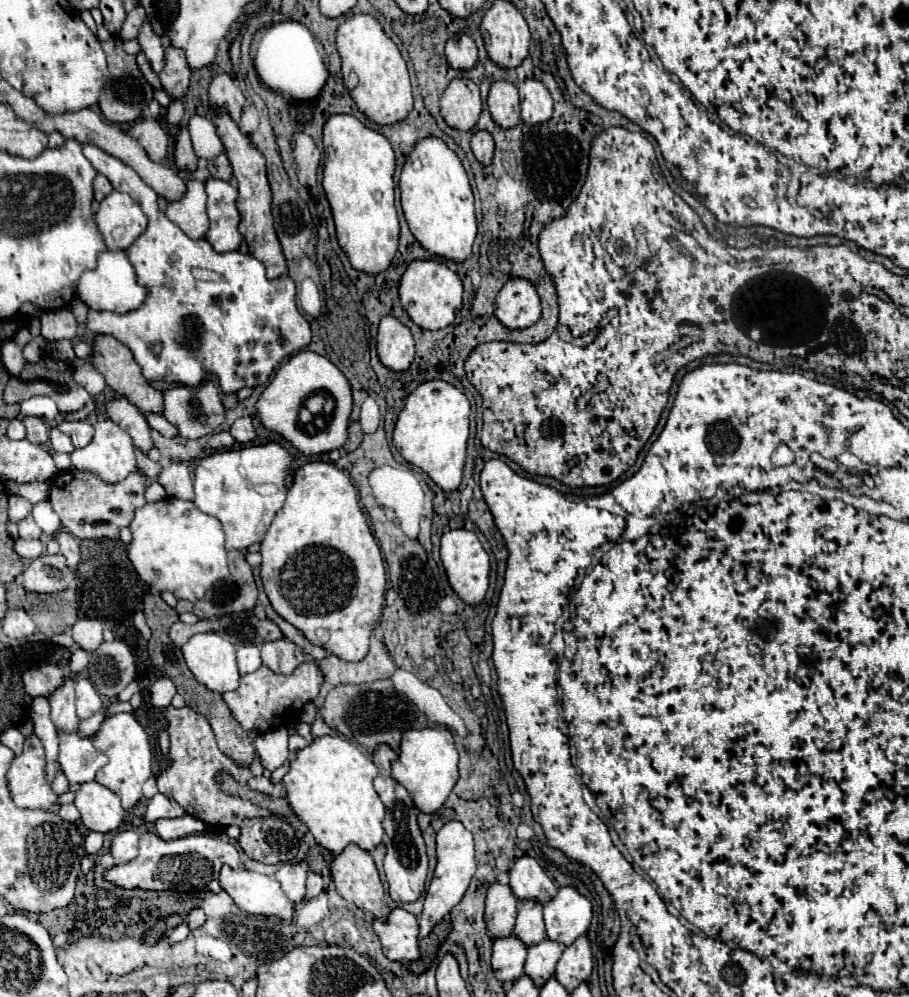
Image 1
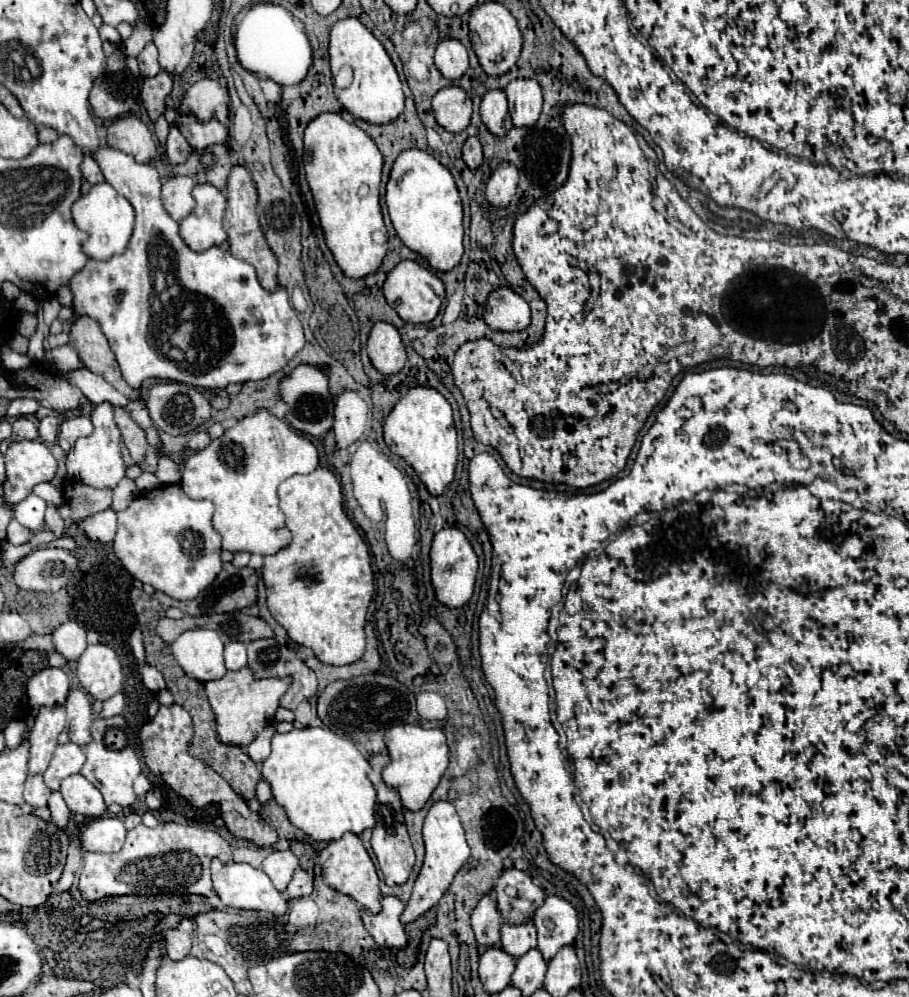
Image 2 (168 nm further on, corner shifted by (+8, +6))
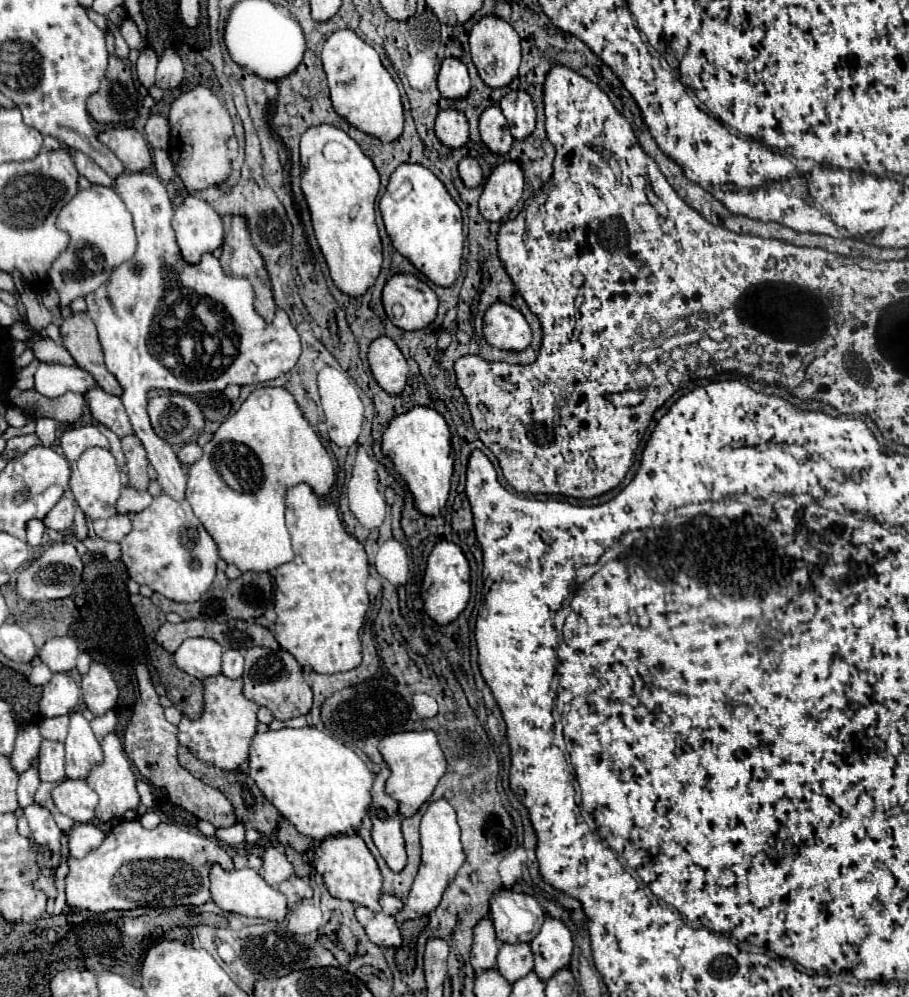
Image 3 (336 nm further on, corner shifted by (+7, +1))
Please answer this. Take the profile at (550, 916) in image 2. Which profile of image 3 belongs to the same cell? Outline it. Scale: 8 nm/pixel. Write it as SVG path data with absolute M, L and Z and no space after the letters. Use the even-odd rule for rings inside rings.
M545 917L541 931L531 941L531 951L535 955L535 973L547 981L557 969L567 967L573 951L573 935L565 921L555 917Z

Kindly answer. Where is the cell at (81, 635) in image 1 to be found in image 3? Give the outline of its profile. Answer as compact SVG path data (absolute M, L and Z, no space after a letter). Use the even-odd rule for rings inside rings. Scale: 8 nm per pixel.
M55 637L49 639L39 649L39 659L53 671L53 673L67 673L75 667L79 655L79 645L71 637Z

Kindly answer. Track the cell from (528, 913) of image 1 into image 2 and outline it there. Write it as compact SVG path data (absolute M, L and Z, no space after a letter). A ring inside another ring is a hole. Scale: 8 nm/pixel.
M532 922L522 926L502 924L502 940L500 948L514 958L524 956L528 950L536 948L536 928Z

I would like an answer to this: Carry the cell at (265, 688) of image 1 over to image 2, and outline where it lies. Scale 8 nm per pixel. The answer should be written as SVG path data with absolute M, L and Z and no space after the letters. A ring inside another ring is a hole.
M248 668L226 672L220 680L204 682L204 690L208 696L208 702L212 706L212 712L216 716L216 736L222 744L244 748L248 746L272 720L274 712L278 708L278 700L288 688L288 678L264 678L254 680L252 672Z

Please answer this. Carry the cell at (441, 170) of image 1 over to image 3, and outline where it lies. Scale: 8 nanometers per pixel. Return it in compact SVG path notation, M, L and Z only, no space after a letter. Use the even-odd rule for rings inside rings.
M403 163L393 171L387 191L379 201L379 209L393 247L433 283L451 287L461 271L463 219L459 205L447 193L439 177L419 163Z

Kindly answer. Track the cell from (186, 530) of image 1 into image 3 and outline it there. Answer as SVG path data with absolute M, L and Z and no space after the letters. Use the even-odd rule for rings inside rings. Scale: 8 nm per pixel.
M161 493L153 497L153 503L147 509L131 515L131 523L131 533L119 541L121 561L125 563L129 577L177 603L201 599L215 579L219 551L213 537L195 517L191 505L185 499L177 501Z

